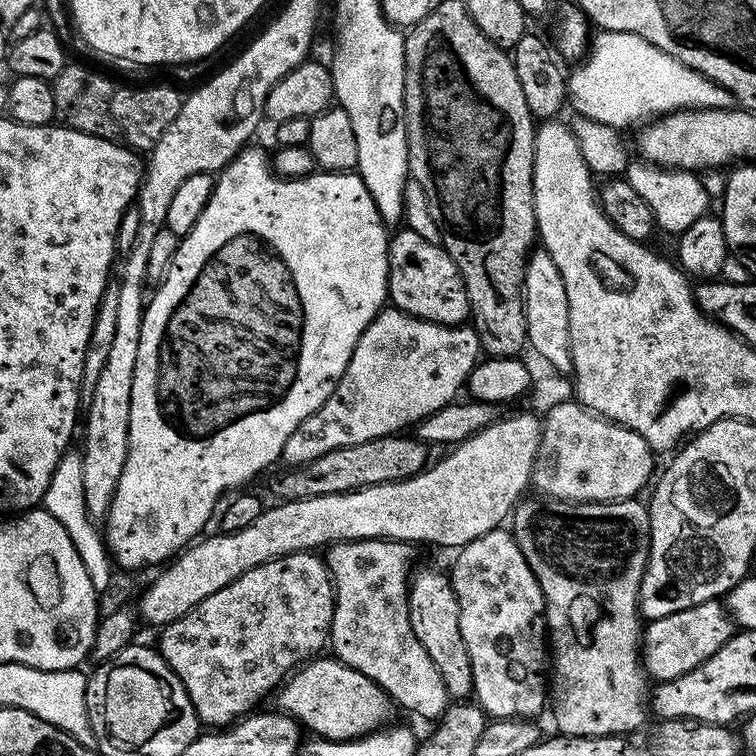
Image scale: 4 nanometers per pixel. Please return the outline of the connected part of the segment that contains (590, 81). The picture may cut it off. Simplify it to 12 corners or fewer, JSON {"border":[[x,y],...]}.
{"border":[[597,31],[567,77],[579,117],[617,130],[730,90],[638,34]]}

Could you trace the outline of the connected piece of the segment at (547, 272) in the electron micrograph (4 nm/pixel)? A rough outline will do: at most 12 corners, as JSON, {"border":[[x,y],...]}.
{"border":[[554,258],[524,275],[528,344],[571,373],[570,310]]}

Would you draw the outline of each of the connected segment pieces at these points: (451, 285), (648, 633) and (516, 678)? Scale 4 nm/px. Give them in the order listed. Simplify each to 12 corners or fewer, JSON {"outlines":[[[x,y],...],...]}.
{"outlines":[[[410,227],[388,242],[388,300],[460,326],[466,286],[450,254]],[[720,600],[666,614],[642,632],[642,667],[673,680],[734,635]],[[503,527],[450,579],[475,703],[497,720],[546,708],[538,578]]]}

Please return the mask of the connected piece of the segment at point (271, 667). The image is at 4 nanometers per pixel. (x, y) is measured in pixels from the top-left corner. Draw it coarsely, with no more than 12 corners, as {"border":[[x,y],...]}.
{"border":[[315,551],[159,629],[201,725],[231,726],[329,643]]}

